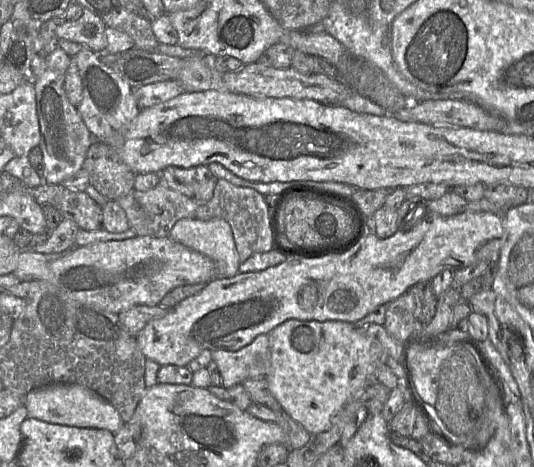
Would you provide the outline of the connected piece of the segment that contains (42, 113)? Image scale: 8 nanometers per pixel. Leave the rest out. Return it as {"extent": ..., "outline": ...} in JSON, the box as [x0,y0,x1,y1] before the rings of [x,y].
{"extent":[32,46,94,185],"outline":[[[57,46],[46,56],[46,69],[43,74],[32,79],[40,127],[39,146],[45,165],[42,178],[44,183],[51,185],[60,185],[63,180],[82,168],[86,153],[94,141],[77,107],[69,101],[64,89],[65,73],[70,62],[71,57]]]}

